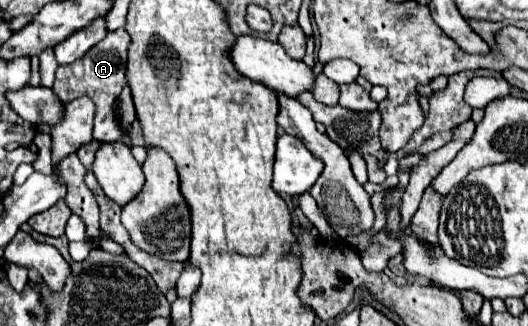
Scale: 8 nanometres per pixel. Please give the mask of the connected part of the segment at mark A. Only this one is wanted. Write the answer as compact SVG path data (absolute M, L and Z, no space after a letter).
M117 29L109 33L101 43L97 43L85 57L77 59L73 65L63 65L55 73L53 91L57 97L65 103L77 99L77 97L91 97L96 105L96 117L93 126L93 139L97 141L114 142L120 140L124 132L119 127L119 119L114 111L115 99L121 93L123 85L127 85L125 79L125 65L127 65L127 47L129 47L129 33L125 29Z

